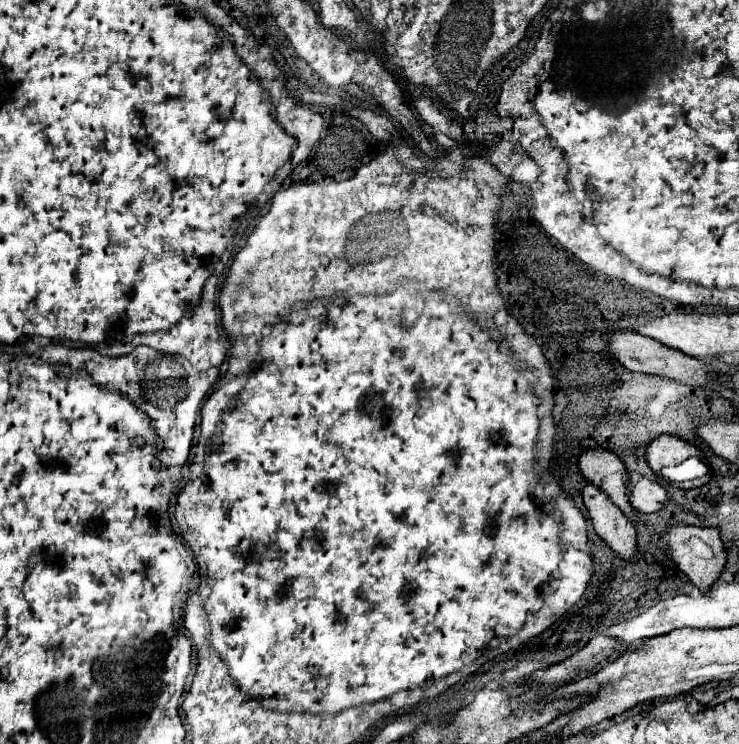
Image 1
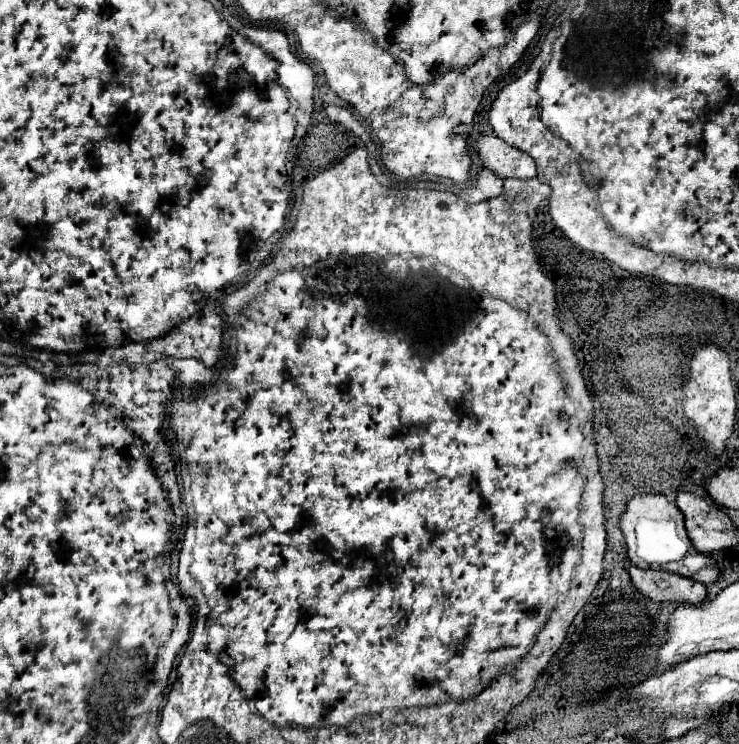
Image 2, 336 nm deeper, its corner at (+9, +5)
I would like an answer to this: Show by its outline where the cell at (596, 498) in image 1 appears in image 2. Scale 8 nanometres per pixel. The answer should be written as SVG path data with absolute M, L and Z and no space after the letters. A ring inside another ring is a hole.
M624 560L624 568L628 570L634 586L648 598L656 602L690 602L696 604L706 598L704 584L678 576L664 570L644 570L644 568L632 568L628 560Z

